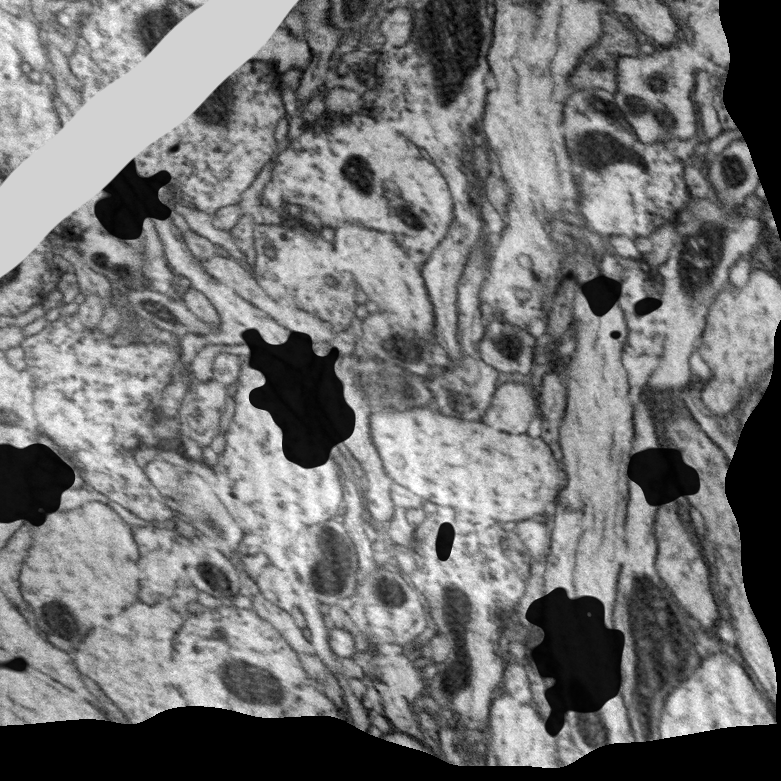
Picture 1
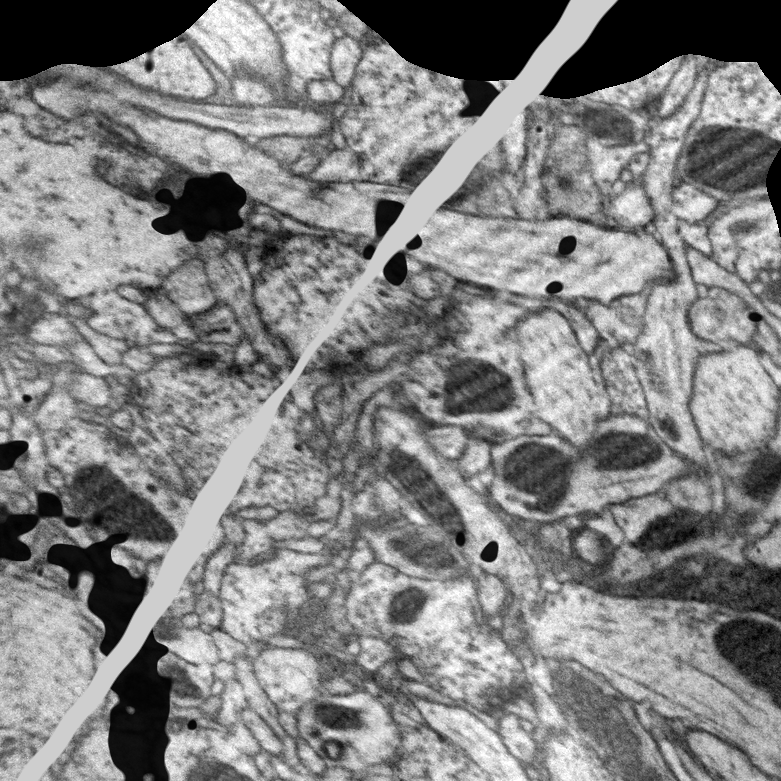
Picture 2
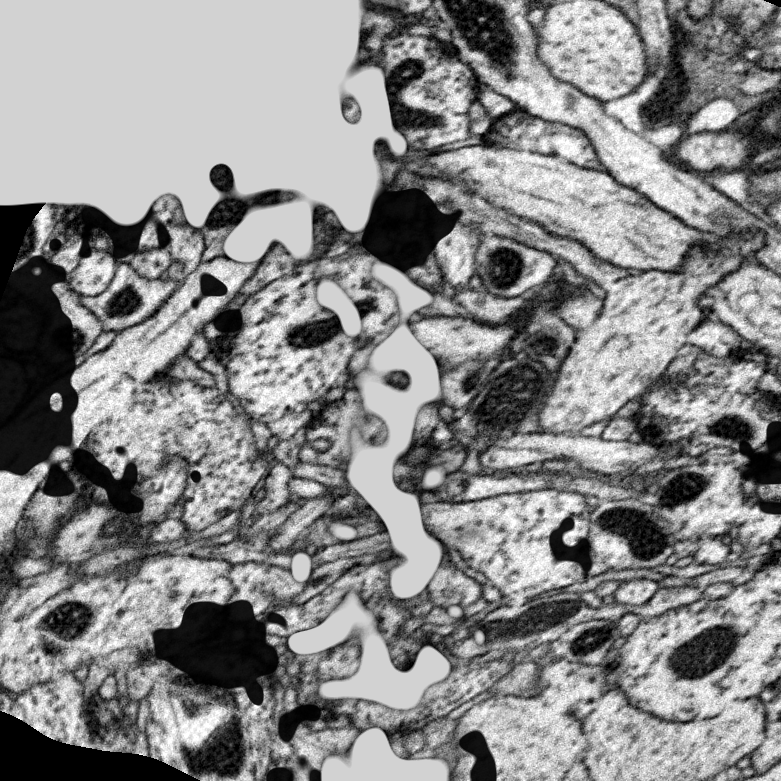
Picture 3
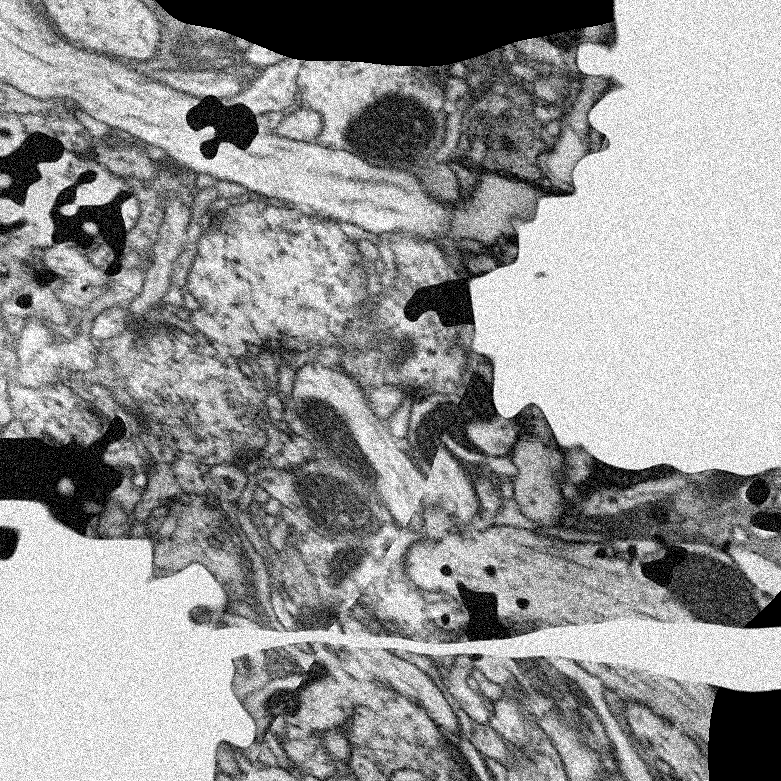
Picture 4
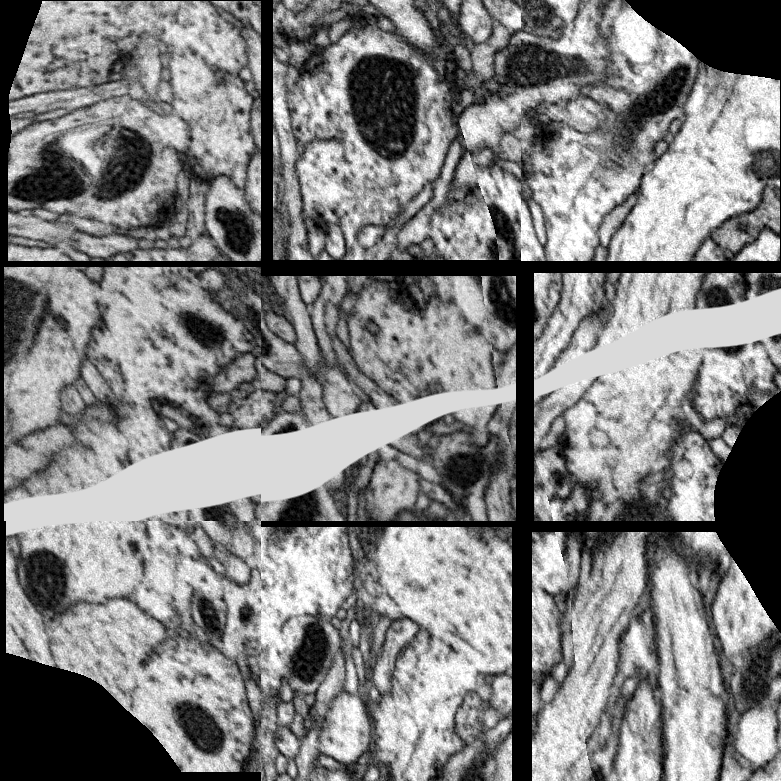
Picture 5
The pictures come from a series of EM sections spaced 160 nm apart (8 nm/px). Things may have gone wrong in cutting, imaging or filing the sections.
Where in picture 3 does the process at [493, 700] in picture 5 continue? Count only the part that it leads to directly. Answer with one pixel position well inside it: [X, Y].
[718, 338]

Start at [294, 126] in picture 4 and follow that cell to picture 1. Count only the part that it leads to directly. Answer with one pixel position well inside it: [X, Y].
[398, 27]

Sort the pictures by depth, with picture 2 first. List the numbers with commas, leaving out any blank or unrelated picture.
2, 4, 3, 1, 5

